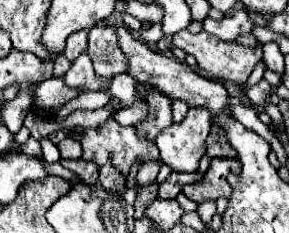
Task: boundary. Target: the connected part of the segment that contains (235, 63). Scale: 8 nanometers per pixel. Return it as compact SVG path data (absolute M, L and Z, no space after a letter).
M187 29L179 31L173 35L173 45L171 47L181 47L185 53L193 55L197 59L197 65L199 69L203 69L205 77L209 79L215 79L215 81L233 81L237 83L241 89L245 89L245 83L253 71L253 67L257 65L257 61L261 61L261 55L263 55L263 49L261 49L261 43L257 47L245 47L245 45L239 45L239 43L227 43L211 33L197 33L197 35L191 35Z

